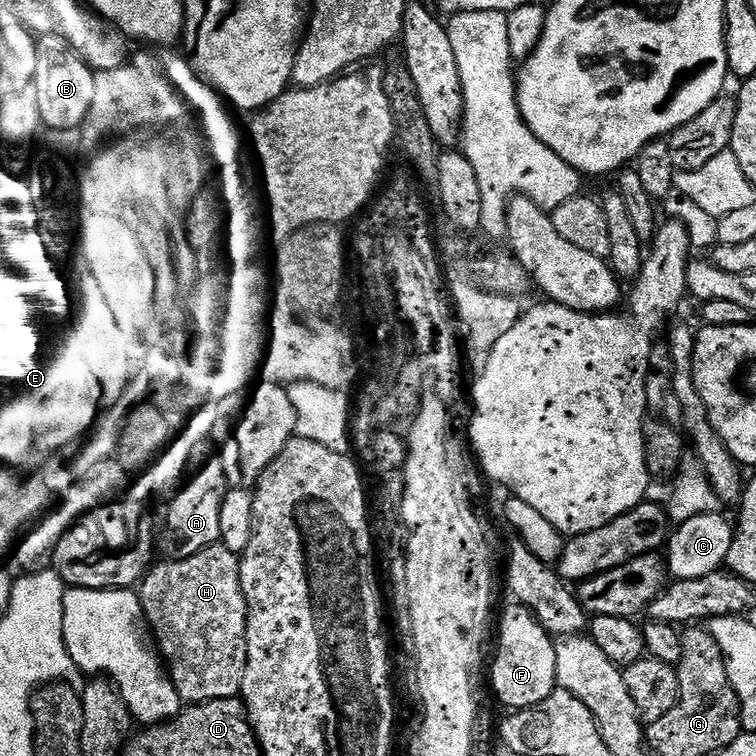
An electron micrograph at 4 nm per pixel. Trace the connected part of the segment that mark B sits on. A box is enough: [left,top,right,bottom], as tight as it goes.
[34,36,96,129]

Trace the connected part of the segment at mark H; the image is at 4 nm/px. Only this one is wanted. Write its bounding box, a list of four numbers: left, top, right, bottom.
[138,543,248,706]

